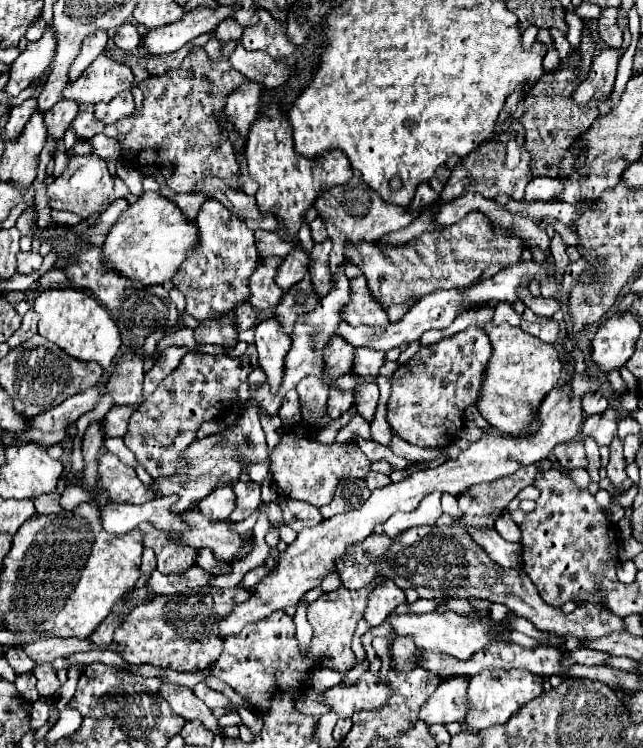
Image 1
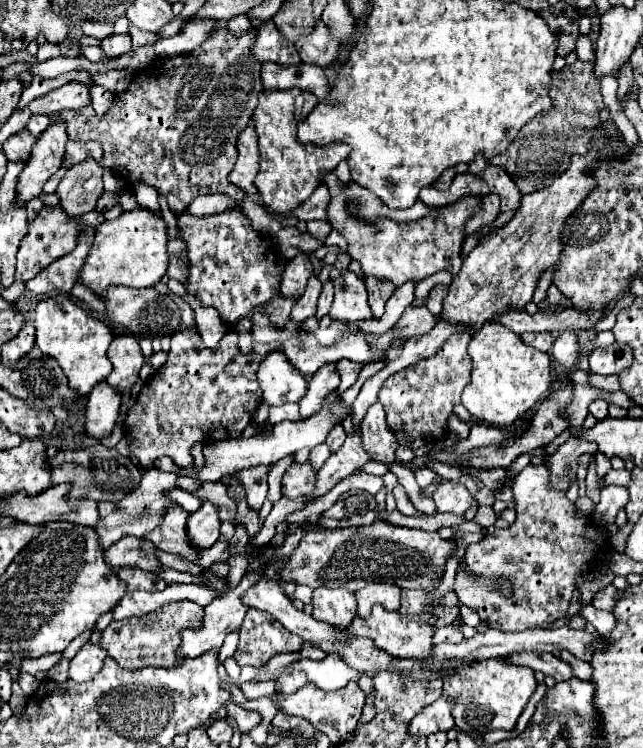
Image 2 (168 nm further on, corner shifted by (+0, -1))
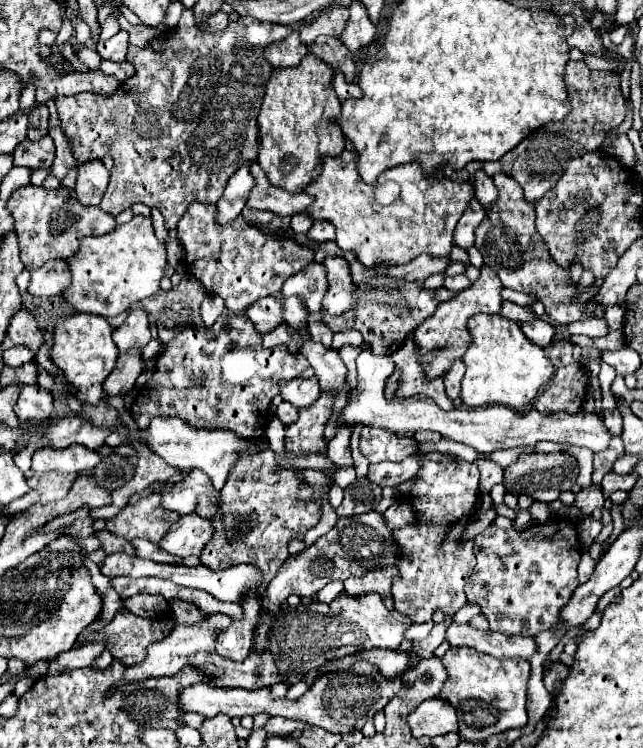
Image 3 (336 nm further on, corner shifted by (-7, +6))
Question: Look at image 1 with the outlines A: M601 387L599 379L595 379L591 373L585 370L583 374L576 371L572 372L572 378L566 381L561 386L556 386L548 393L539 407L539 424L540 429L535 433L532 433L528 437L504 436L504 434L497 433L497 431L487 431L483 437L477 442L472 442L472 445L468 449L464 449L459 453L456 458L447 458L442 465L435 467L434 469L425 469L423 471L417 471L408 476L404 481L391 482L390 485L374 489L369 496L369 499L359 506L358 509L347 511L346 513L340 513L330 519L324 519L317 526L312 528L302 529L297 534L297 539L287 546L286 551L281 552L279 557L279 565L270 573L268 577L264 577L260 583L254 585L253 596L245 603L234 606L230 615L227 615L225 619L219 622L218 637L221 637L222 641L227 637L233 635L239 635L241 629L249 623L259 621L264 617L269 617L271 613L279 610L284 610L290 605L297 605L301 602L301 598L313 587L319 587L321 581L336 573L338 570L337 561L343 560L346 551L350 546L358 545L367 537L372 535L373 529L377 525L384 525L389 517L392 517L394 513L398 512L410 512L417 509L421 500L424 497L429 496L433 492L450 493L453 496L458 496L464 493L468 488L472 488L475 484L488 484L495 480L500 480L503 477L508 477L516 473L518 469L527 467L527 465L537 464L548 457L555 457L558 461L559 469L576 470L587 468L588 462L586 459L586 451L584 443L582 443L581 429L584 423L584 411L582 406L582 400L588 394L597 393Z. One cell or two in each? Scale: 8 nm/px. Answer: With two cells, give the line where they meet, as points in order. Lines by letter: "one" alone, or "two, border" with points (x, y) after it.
A: two, border (581, 440), (571, 439), (560, 442), (551, 449), (551, 455)

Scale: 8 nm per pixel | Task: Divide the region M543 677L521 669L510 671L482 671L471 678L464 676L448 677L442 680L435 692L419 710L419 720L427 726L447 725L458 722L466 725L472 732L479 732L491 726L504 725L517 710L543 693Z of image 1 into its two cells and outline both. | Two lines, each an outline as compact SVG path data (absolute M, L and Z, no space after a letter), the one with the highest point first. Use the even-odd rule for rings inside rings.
M521 669L486 670L471 676L466 692L468 704L470 704L469 714L466 714L465 722L467 729L472 732L479 732L491 726L506 724L510 717L517 713L518 709L541 696L544 681L546 680L543 677Z
M464 676L448 677L442 680L435 692L419 710L419 720L427 726L434 724L447 725L458 722L465 725L466 714L470 704L466 698L470 678Z

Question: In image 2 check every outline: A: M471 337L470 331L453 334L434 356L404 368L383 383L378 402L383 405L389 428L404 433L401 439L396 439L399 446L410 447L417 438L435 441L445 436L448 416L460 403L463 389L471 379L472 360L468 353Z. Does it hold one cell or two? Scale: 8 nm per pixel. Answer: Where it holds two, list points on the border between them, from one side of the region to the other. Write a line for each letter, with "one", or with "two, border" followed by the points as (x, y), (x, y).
A: one

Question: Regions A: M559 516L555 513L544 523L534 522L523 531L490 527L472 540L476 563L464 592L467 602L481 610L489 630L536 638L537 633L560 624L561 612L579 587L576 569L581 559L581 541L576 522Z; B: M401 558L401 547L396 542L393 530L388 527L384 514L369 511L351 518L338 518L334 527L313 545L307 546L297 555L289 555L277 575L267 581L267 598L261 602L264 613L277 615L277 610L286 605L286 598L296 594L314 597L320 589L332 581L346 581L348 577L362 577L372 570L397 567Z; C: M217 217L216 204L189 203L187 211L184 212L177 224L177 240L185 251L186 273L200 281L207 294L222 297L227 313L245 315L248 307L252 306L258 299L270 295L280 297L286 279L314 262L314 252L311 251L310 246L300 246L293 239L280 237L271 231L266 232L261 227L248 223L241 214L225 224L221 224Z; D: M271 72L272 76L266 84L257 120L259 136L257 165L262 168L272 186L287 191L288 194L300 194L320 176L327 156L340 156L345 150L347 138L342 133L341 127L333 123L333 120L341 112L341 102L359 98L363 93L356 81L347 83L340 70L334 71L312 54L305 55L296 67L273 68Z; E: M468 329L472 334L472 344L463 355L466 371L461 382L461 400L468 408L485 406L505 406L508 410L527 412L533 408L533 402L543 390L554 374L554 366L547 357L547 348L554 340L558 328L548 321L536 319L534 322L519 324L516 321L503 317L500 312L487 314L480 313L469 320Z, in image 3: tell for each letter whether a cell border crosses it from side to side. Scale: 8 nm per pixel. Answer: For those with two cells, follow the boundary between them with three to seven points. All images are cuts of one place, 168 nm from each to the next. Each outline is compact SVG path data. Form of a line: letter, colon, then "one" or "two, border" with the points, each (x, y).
A: one
B: one
C: one
D: two, border (334, 71), (332, 73), (331, 85), (336, 96), (341, 101)
E: two, border (520, 324), (519, 327), (522, 332), (530, 340), (545, 349)

